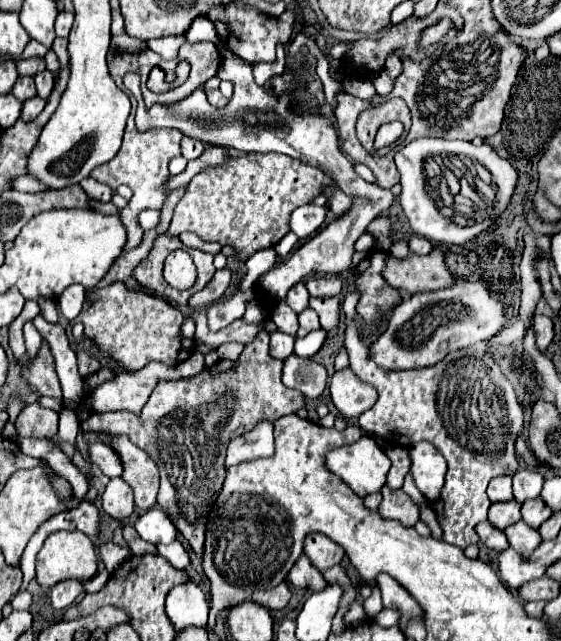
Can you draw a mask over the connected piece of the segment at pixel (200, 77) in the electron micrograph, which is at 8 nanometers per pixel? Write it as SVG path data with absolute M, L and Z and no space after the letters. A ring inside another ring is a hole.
M188 41L180 47L178 59L186 59L190 61L190 77L186 79L186 83L182 83L178 89L171 89L165 93L158 94L159 102L162 104L163 97L168 98L168 103L172 101L180 101L182 97L188 97L194 89L202 87L210 77L214 77L218 73L218 67L222 63L222 55L218 51L218 47L210 41L200 41L198 45L190 45Z

